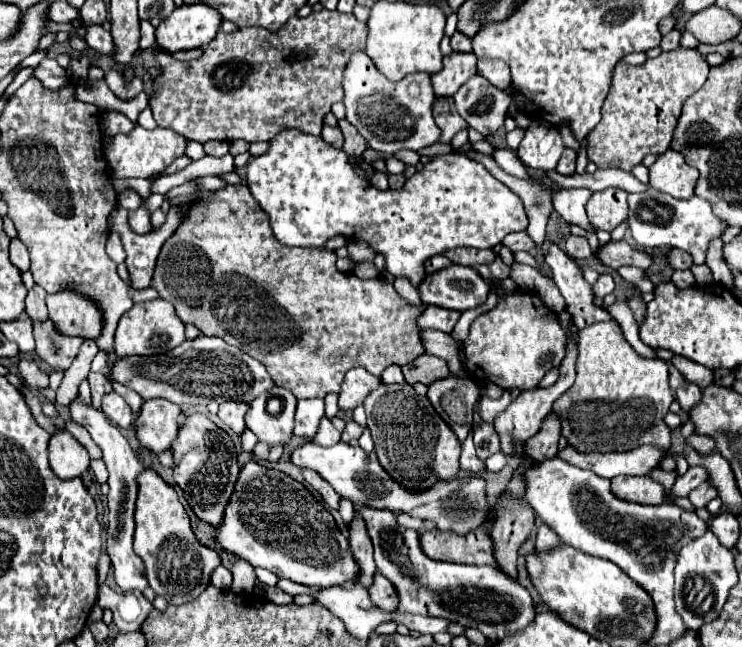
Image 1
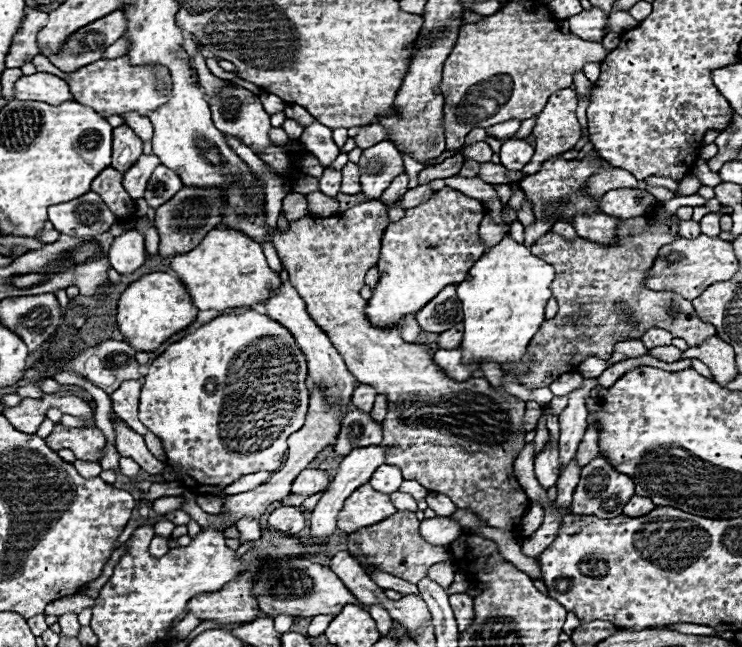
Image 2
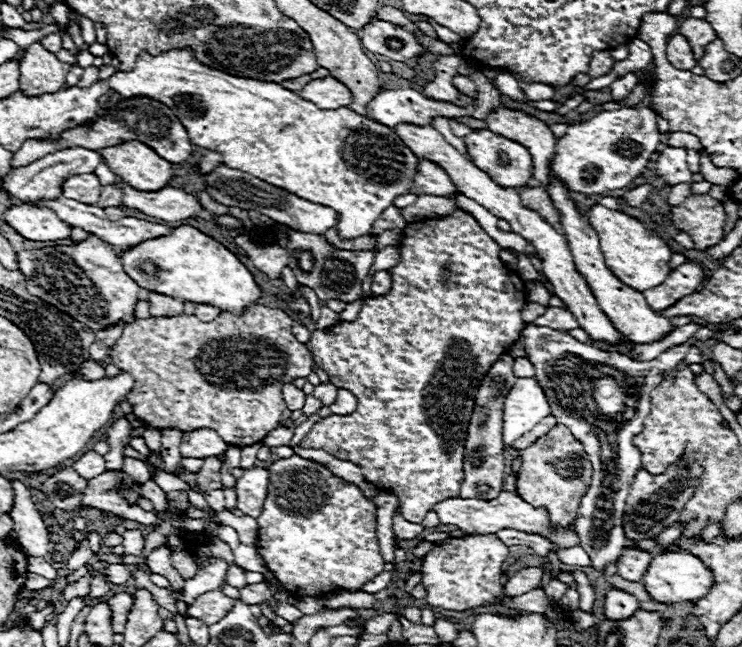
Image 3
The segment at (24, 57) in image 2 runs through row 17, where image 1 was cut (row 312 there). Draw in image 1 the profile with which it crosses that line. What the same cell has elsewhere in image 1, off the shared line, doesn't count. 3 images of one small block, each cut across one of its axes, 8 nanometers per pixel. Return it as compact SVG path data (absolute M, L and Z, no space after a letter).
M34 284L34 288L26 296L26 314L30 320L46 320L48 310L46 310L46 290L42 286Z

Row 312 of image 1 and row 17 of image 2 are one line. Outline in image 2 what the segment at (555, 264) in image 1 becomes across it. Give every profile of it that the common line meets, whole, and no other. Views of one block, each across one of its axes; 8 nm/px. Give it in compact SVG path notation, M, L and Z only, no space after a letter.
M592 6L590 10L582 10L580 14L568 18L568 22L570 22L570 32L580 36L582 40L602 42L602 38L606 36L604 30L608 26L608 14Z

